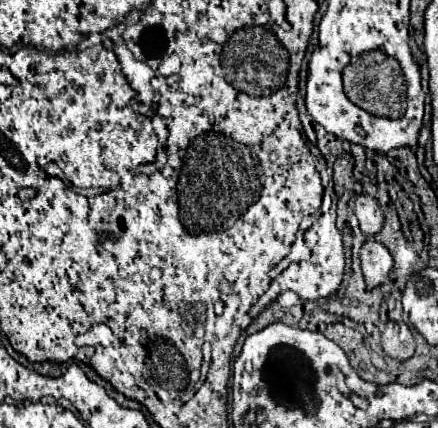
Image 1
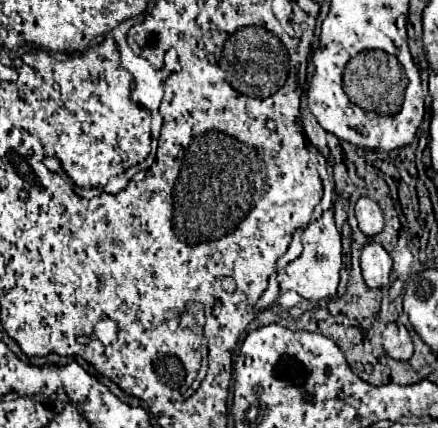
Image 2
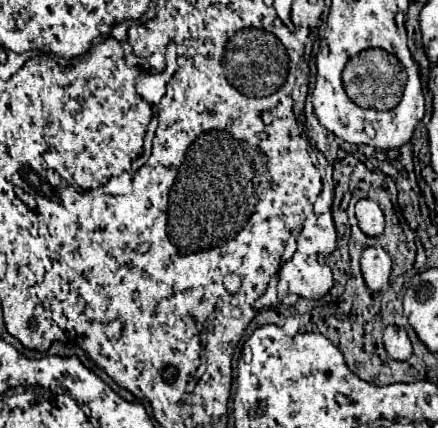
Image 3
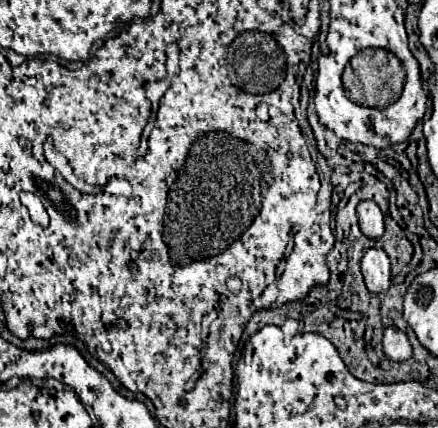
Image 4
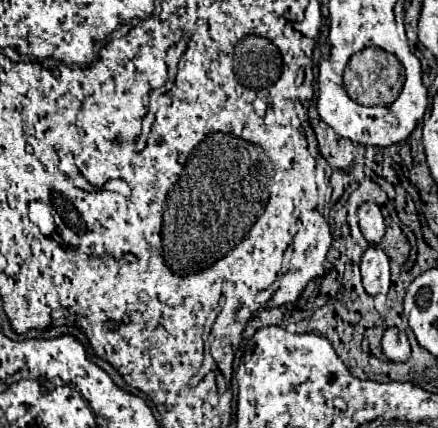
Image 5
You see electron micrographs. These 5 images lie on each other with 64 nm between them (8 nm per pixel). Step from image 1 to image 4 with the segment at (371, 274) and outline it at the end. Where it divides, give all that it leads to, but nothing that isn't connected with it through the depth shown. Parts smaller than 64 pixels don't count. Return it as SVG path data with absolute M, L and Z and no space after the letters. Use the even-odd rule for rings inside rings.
M368 248L362 258L362 276L370 292L380 294L390 286L390 258L382 248Z

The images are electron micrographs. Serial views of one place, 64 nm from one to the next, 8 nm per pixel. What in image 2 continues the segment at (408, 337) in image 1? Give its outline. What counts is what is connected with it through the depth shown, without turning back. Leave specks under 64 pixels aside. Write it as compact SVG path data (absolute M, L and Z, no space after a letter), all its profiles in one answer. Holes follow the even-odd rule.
M392 322L384 330L384 350L394 360L408 360L414 352L412 338L404 324Z

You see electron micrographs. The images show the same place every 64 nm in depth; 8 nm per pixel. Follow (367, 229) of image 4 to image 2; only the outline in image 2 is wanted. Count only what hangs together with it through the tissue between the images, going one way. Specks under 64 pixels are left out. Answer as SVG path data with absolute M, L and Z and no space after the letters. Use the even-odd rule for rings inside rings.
M362 196L358 198L354 207L355 216L358 226L366 236L376 236L384 228L384 215L379 205Z

